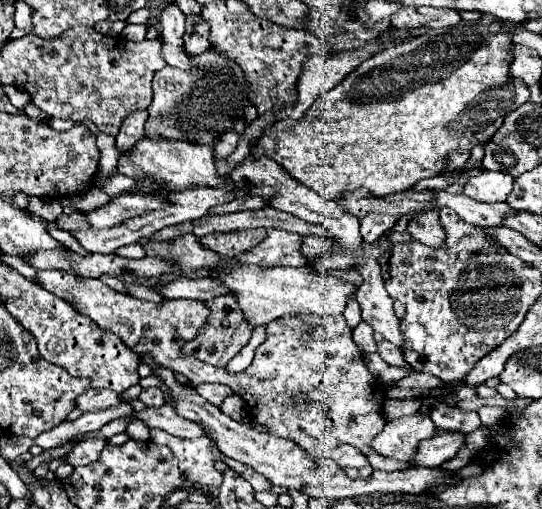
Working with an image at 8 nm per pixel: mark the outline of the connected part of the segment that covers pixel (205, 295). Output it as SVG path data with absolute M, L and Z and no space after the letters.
M179 277L173 283L167 283L159 289L159 293L167 299L201 299L201 301L209 301L213 297L219 295L231 295L233 291L223 285L221 281L213 281L213 279L187 279L187 277Z

